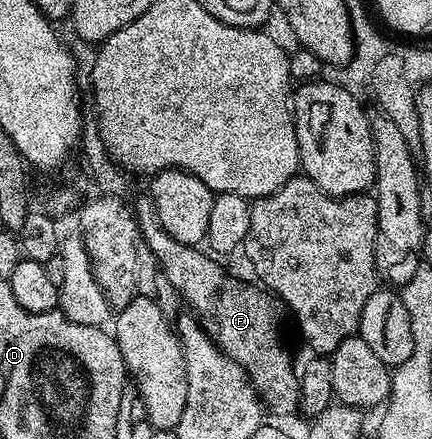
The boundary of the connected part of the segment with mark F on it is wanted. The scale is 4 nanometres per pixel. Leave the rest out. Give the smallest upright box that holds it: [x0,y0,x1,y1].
[131,192,301,415]

